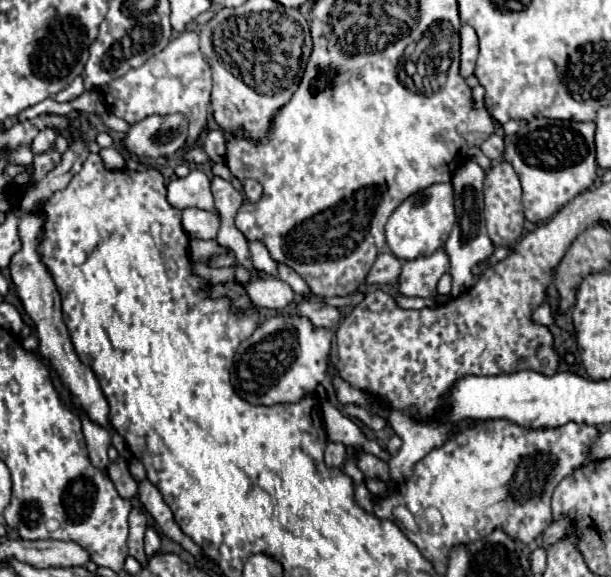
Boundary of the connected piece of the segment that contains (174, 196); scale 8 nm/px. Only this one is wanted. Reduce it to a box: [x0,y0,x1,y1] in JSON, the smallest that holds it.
[167,170,217,212]

